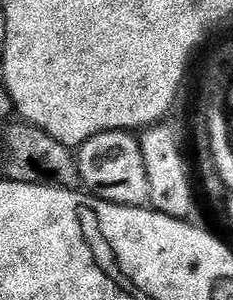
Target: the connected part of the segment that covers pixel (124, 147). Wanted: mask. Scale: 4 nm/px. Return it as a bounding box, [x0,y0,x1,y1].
[76,130,150,207]

